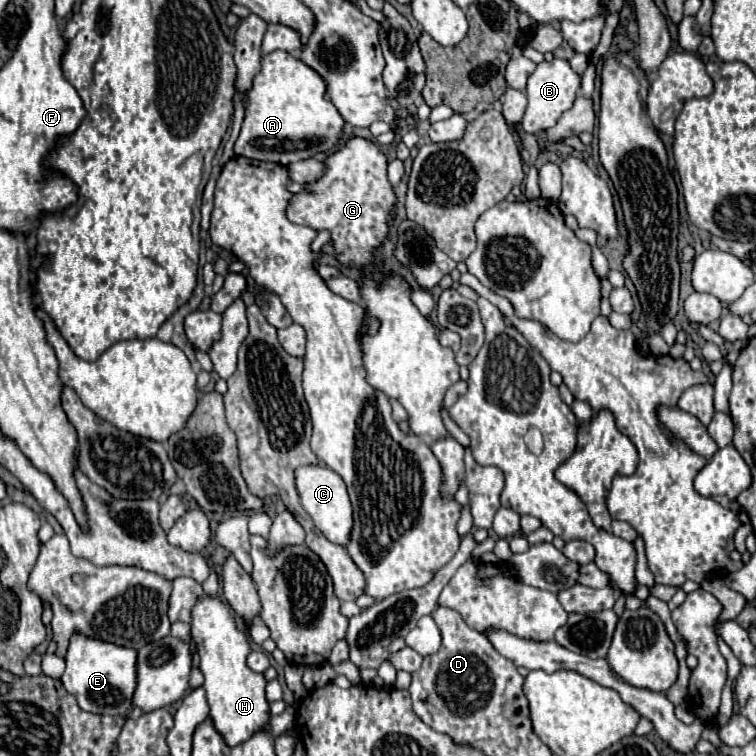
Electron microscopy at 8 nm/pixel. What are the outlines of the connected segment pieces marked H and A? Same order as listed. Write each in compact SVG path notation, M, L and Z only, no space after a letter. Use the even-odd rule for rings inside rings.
M204 593L192 607L192 641L198 647L200 671L204 673L204 691L210 705L210 717L224 737L224 741L234 747L248 741L256 731L268 727L268 701L264 695L266 679L264 675L250 671L246 657L250 655L248 635L236 627L234 615L226 601Z
M274 51L262 57L262 71L254 77L254 85L248 91L248 109L242 123L242 131L234 143L234 153L256 159L256 161L272 161L280 165L290 165L302 159L310 159L316 155L330 155L340 143L340 135L344 129L344 119L338 109L324 97L326 81L308 67L302 59L294 57L286 51ZM314 139L314 147L302 147L306 141Z

